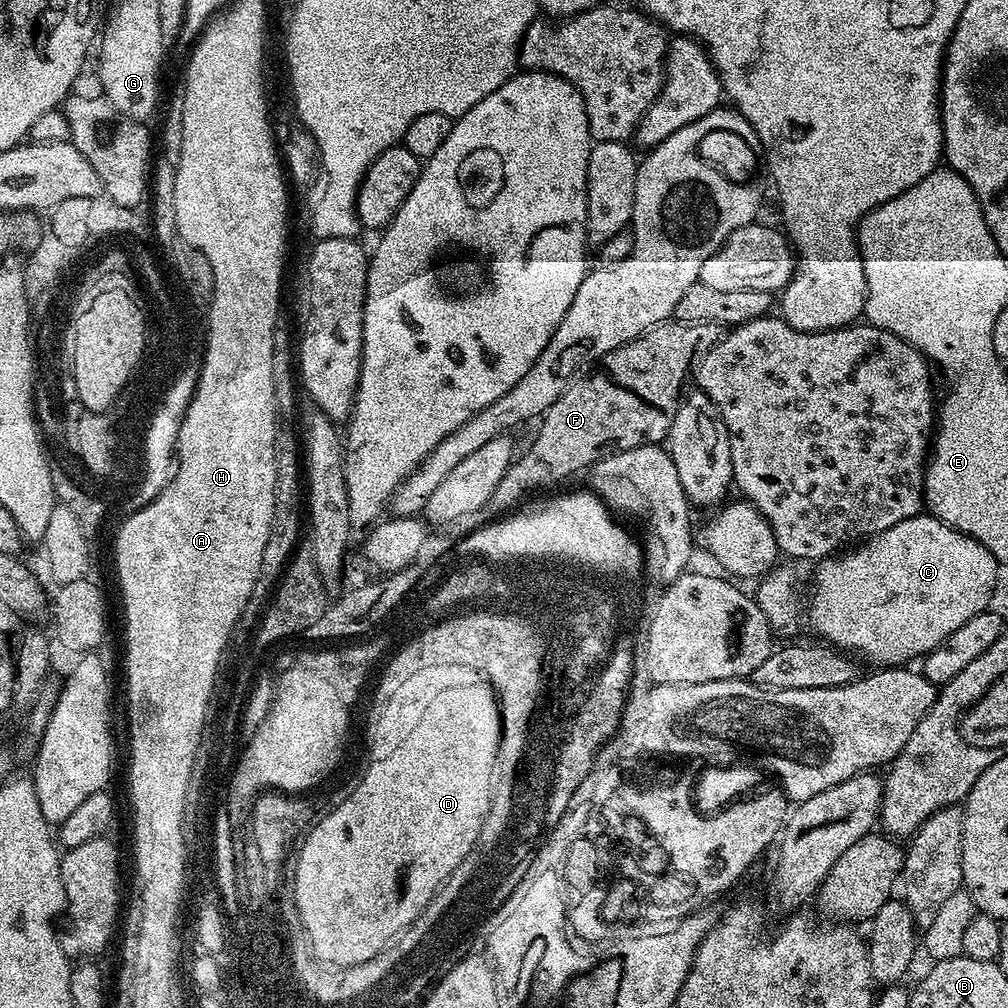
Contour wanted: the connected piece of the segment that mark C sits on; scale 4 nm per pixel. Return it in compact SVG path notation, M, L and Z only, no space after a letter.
M931 514L906 518L886 530L882 530L876 536L867 537L848 551L825 558L815 565L816 573L812 576L812 600L810 596L806 604L806 624L809 629L812 627L821 636L817 636L821 641L827 642L831 647L845 654L851 654L861 661L864 659L866 663L872 664L868 666L875 666L877 669L898 668L911 665L913 663L911 660L919 661L934 651L946 638L950 638L950 634L954 634L954 630L958 630L958 626L970 622L970 618L974 618L974 614L989 611L991 604L988 603L991 602L992 595L996 592L996 575L999 574L1001 568L994 558L994 554L990 554L990 550L986 550L986 546L982 546L982 542L946 526L937 516Z

